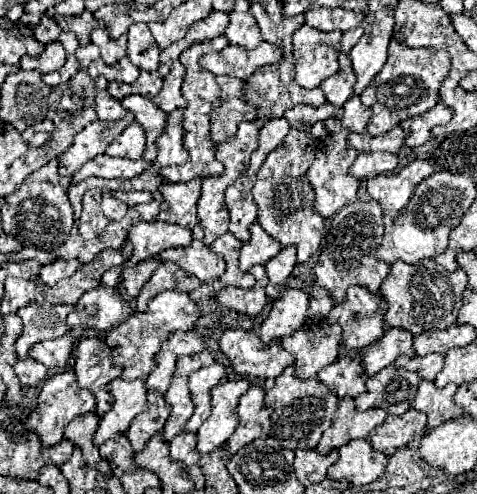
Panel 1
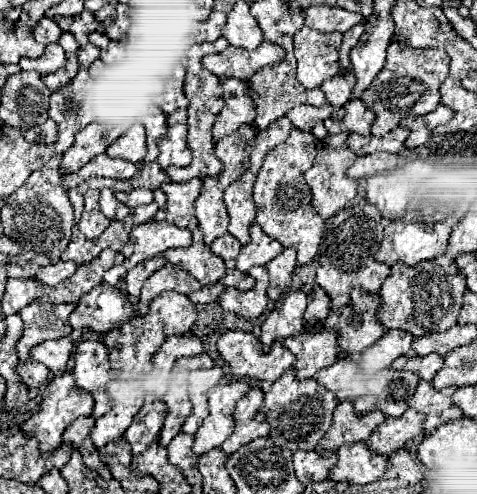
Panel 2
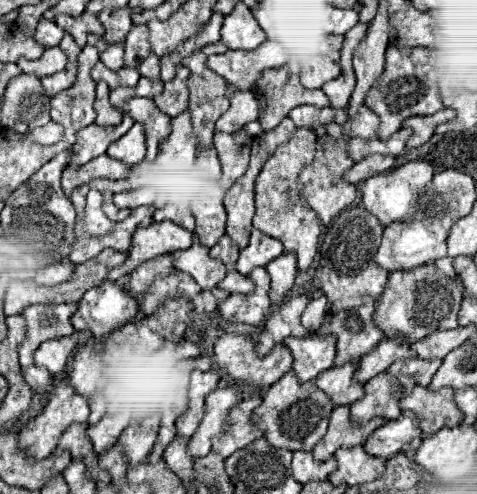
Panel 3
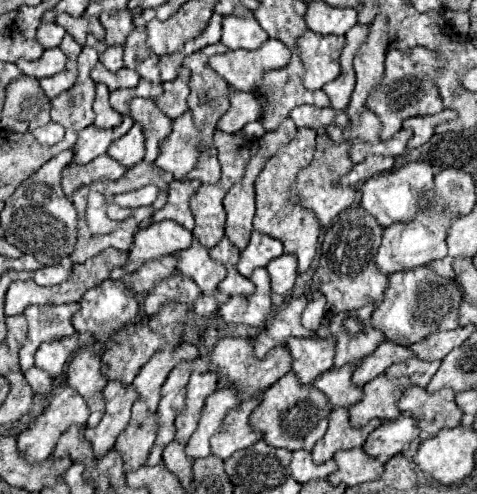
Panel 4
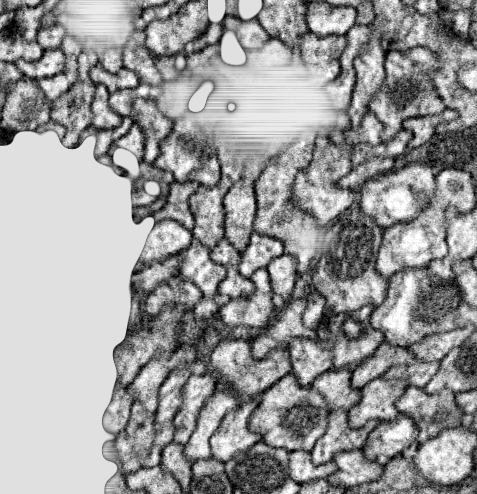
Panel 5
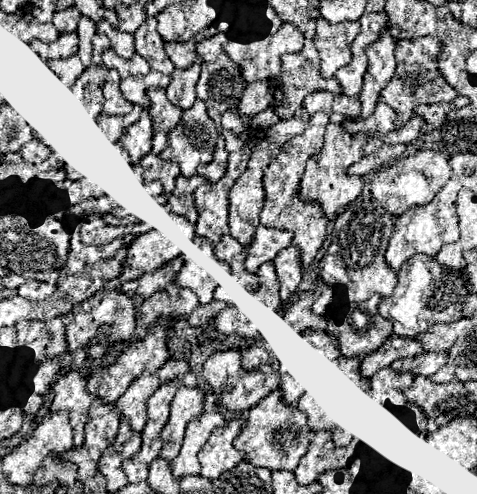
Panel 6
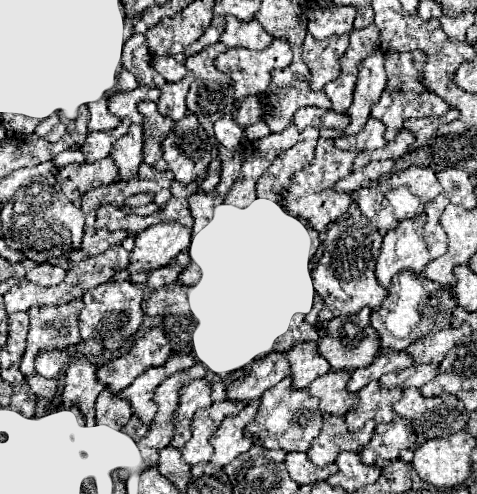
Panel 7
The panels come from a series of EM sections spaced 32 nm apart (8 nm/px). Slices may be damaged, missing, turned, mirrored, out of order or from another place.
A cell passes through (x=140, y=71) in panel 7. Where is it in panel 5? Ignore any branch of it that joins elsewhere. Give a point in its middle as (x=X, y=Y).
(x=137, y=58)

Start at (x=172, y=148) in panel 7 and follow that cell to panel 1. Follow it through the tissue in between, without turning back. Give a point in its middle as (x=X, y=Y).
(x=171, y=152)

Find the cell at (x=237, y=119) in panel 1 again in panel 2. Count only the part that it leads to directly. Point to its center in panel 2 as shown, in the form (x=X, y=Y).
(x=240, y=109)

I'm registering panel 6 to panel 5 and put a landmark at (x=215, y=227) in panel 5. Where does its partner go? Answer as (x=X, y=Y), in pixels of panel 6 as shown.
(x=219, y=222)

